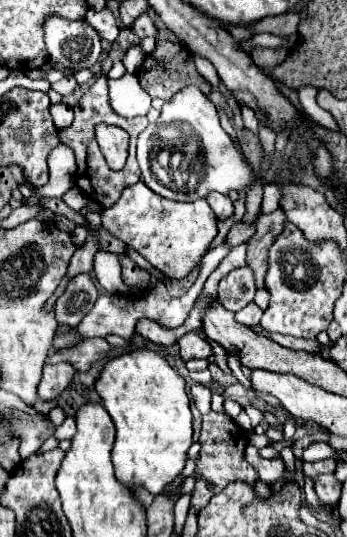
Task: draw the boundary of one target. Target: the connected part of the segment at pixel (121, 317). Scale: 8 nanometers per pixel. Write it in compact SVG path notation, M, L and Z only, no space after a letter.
M196 281L188 293L184 293L182 297L170 297L166 287L162 283L156 283L156 291L144 291L144 293L136 293L136 295L104 295L104 297L98 297L98 301L94 303L92 311L80 321L80 325L76 327L76 333L80 333L82 337L106 337L106 335L118 335L118 337L124 337L124 339L130 339L132 333L134 333L134 327L136 327L136 321L140 317L148 317L148 319L154 319L158 321L160 325L164 327L170 327L170 329L176 329L180 327L188 313L192 311L192 305L194 305L194 299L200 295L204 283Z

